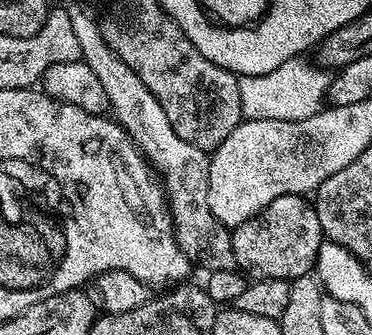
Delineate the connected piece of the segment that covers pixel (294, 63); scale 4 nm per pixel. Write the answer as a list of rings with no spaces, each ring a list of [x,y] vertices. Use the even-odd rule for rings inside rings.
[[[296,58],[277,66],[277,70],[269,70],[269,74],[242,77],[239,89],[246,119],[304,120],[320,112],[328,99],[332,77],[314,63],[305,61]]]

